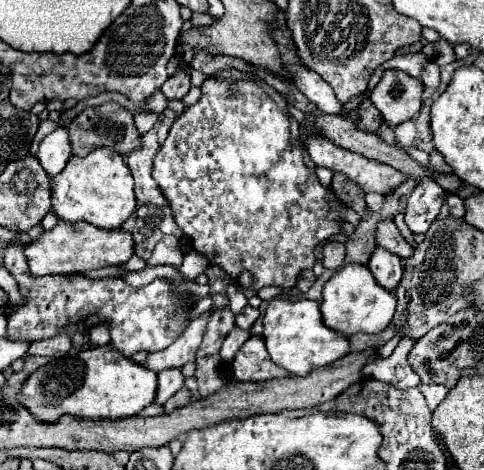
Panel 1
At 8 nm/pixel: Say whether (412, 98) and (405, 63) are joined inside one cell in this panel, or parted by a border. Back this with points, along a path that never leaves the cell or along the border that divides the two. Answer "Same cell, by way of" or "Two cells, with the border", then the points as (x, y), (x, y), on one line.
Two cells, with the border (369, 92), (372, 92), (374, 86), (380, 82), (382, 73), (386, 70), (401, 70), (414, 78), (419, 78)

